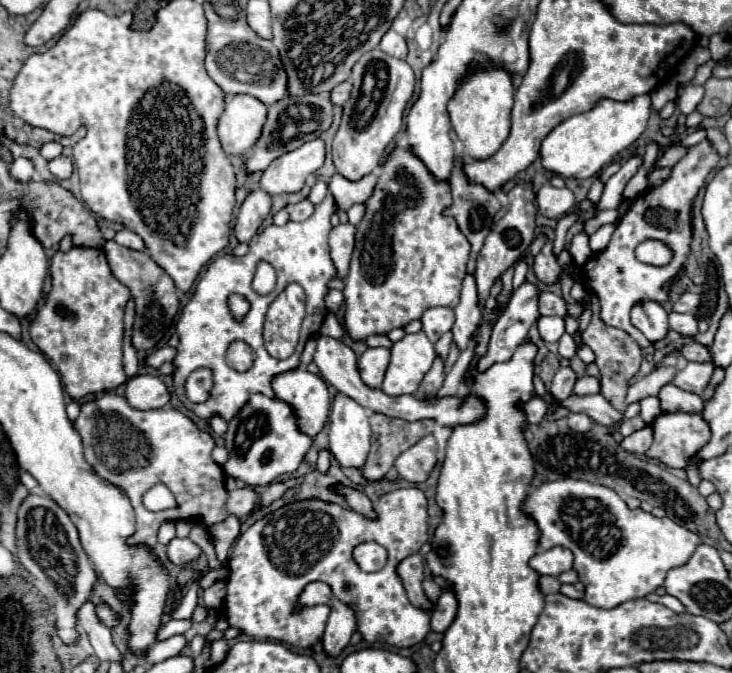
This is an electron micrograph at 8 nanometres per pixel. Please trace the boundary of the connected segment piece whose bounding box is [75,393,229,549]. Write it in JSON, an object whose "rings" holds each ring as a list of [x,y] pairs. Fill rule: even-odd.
{"rings":[[[105,393],[95,401],[83,403],[75,429],[83,439],[85,461],[101,479],[123,489],[135,509],[137,529],[127,539],[129,545],[153,549],[157,543],[157,529],[165,521],[197,519],[213,525],[227,519],[225,473],[211,457],[215,441],[209,433],[199,431],[197,425],[177,409],[163,407],[149,413],[137,413],[135,409],[129,409],[125,397]],[[157,483],[163,483],[173,491],[177,499],[173,509],[153,513],[143,507],[141,499],[145,491]]]}

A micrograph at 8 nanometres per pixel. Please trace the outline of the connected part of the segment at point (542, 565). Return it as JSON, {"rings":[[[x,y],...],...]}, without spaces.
{"rings":[[[553,547],[547,551],[537,551],[531,557],[529,567],[533,571],[537,571],[539,575],[557,577],[557,575],[573,569],[573,553],[569,553],[569,549],[565,549],[565,547]]]}

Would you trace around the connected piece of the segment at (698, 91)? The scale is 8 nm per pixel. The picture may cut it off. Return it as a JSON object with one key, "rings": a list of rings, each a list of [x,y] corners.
{"rings":[[[689,83],[687,87],[683,87],[683,89],[679,91],[679,97],[677,97],[677,107],[679,107],[679,111],[685,113],[685,115],[689,115],[689,113],[695,111],[695,107],[701,103],[701,97],[703,97],[703,87]]]}

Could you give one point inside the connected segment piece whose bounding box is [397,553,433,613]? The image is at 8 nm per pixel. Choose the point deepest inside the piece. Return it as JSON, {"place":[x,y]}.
{"place":[411,570]}

